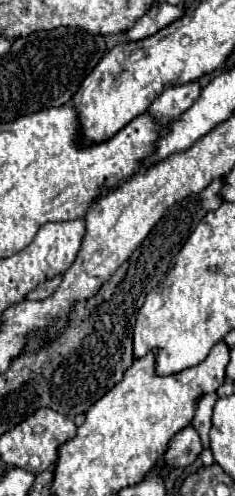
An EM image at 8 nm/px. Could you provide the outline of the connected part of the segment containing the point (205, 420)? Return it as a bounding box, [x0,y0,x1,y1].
[193,394,217,448]

